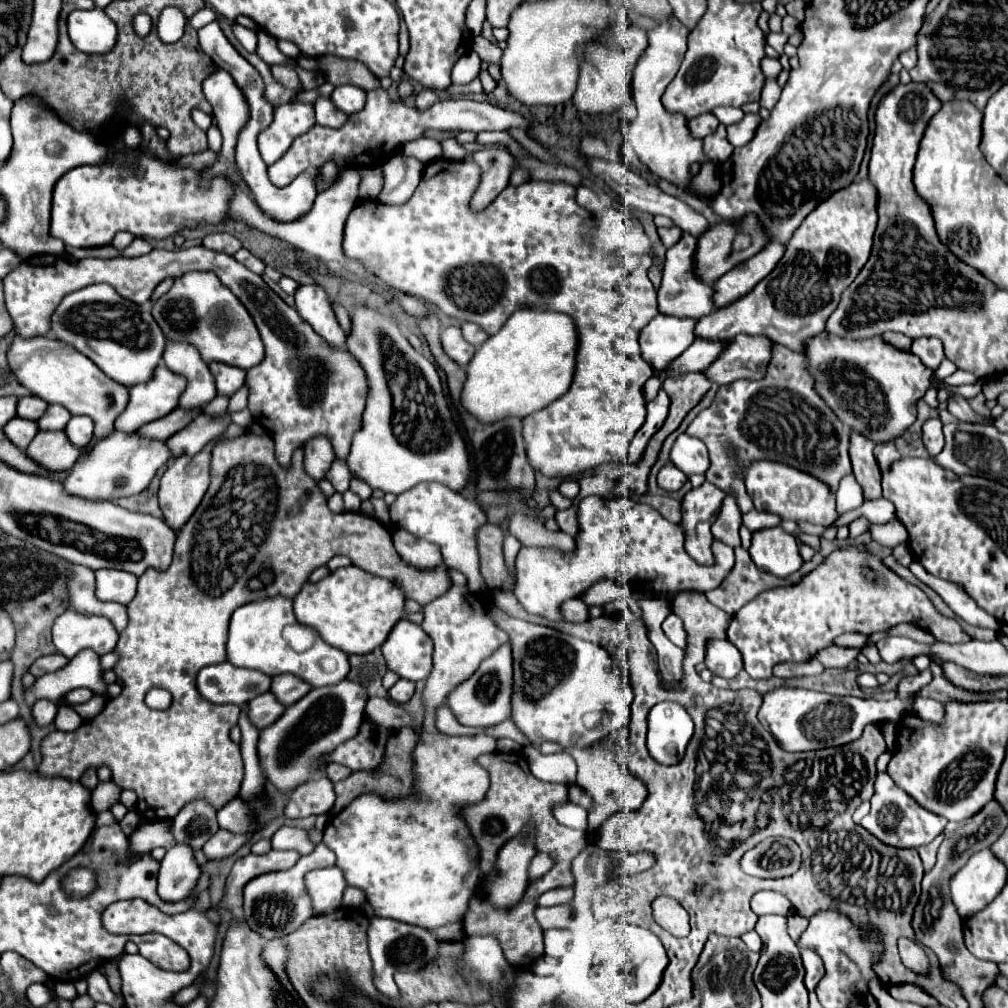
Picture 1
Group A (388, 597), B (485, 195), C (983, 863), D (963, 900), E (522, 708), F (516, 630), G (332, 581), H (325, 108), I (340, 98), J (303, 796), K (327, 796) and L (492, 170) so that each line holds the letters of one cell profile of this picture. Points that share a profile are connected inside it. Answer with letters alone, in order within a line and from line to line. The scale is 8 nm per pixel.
A G
B L
C D
E F
H
I
J K

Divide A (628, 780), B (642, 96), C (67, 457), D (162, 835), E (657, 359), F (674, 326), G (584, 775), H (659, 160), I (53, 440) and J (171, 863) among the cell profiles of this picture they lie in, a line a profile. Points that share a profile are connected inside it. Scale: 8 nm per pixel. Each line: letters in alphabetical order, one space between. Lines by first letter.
A G
B H
C I
D
E F
J

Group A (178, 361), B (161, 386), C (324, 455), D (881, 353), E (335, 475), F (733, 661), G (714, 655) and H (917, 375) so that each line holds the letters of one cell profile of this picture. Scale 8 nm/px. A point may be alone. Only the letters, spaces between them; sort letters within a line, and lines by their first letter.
A
B
C
D H
E
F G

